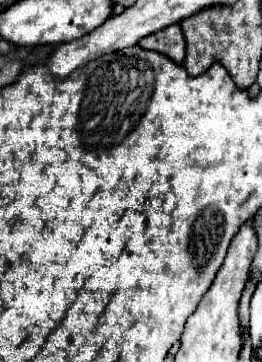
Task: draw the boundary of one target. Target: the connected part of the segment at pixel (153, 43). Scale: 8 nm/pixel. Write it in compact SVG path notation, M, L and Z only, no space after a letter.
M175 23L171 27L165 27L157 33L147 35L145 39L139 41L139 47L143 49L151 49L151 51L159 51L165 53L167 57L171 57L173 61L177 61L179 65L185 59L185 39L181 33L181 27Z

